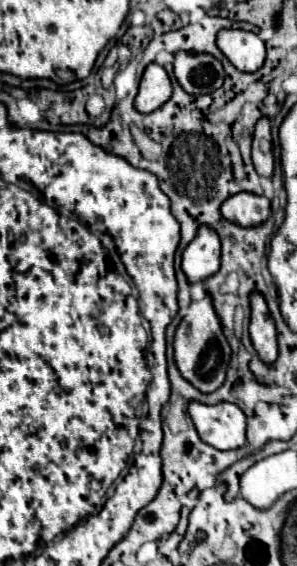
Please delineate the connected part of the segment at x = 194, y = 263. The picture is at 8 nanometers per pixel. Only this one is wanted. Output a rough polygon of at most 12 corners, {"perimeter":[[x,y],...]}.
{"perimeter":[[205,224],[183,252],[181,268],[195,284],[219,270],[221,244]]}

